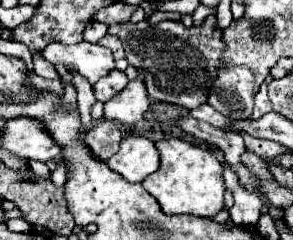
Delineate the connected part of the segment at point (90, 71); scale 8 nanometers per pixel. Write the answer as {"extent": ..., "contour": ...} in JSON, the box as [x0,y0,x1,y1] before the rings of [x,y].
{"extent":[42,42,114,84],"contour":[[[52,42],[50,46],[46,46],[46,50],[42,50],[42,58],[50,64],[74,66],[76,72],[88,78],[90,84],[96,84],[102,76],[114,70],[114,56],[110,48],[90,42],[80,42],[72,46]]]}

